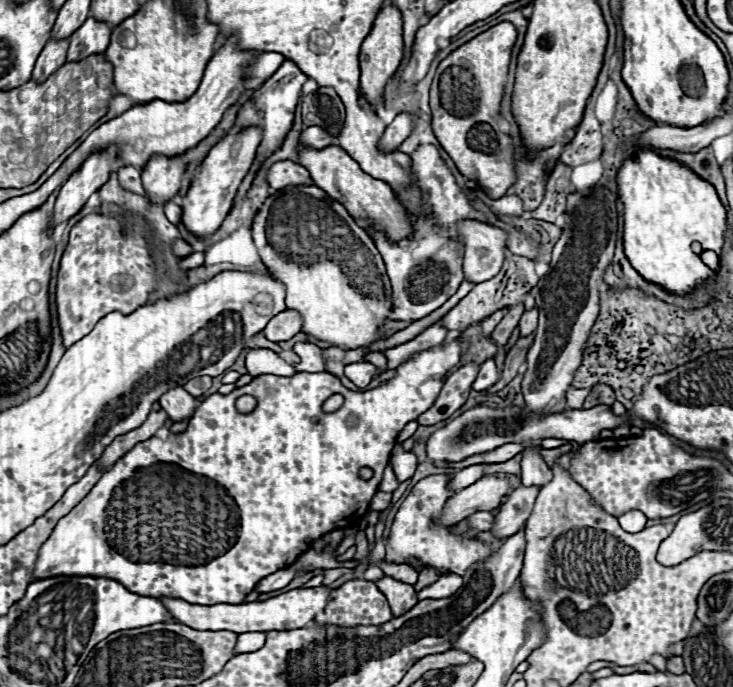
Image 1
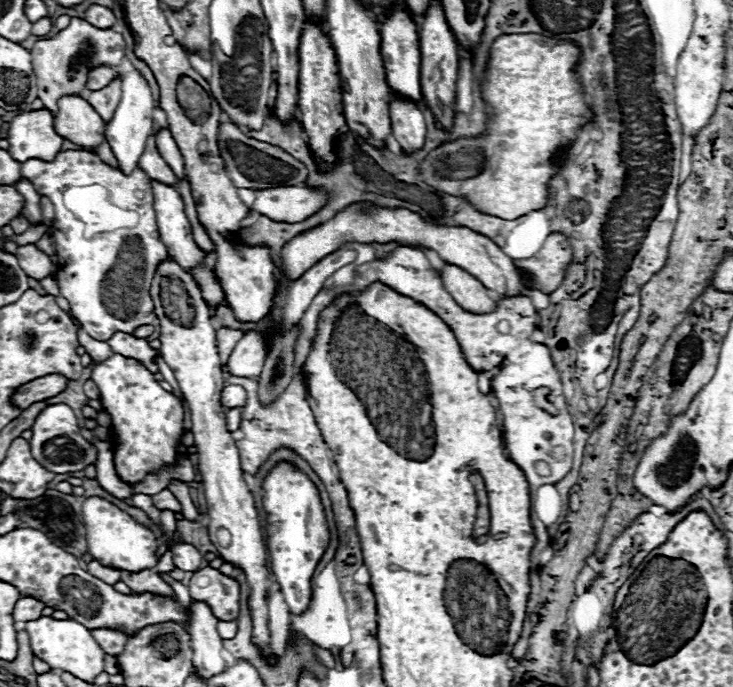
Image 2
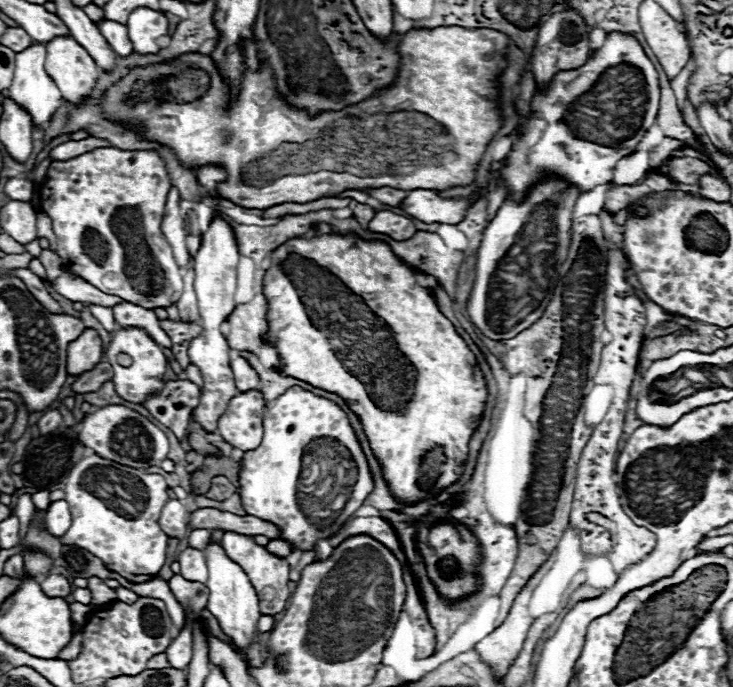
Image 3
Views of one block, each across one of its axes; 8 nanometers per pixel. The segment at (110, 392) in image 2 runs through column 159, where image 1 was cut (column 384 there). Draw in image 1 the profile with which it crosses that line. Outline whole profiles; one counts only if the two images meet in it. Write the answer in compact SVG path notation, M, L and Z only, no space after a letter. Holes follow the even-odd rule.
M454 338L450 342L444 342L440 346L422 350L418 354L414 354L412 358L408 358L406 362L402 362L396 368L396 376L386 380L384 384L376 386L376 388L368 388L362 392L352 392L348 388L344 388L340 384L340 380L330 374L330 372L296 372L294 376L272 376L272 374L262 374L252 378L250 384L236 388L236 400L244 394L250 394L256 398L256 408L248 414L240 414L236 412L226 412L226 396L228 394L212 394L208 396L194 412L194 416L188 422L188 428L180 434L168 434L166 440L152 436L150 440L144 440L140 444L136 444L128 454L124 454L108 472L102 474L102 478L96 482L96 486L86 494L84 500L80 500L54 528L54 532L50 534L50 538L44 542L44 546L40 548L32 578L50 578L50 576L110 576L112 580L118 580L122 586L130 588L130 592L138 592L142 596L174 596L178 600L186 600L190 604L240 604L244 602L244 598L256 588L256 584L266 578L268 574L290 566L302 552L306 552L314 540L318 540L320 536L332 532L332 530L340 530L340 528L350 528L352 524L358 524L360 518L366 514L368 504L372 500L372 496L378 492L378 484L382 480L382 472L384 466L388 466L392 448L396 444L396 438L400 434L400 430L416 420L422 412L426 412L426 408L430 408L430 404L434 404L434 400L438 398L438 388L442 388L442 380L446 380L446 376L450 374L450 370L462 360L462 356L468 352L470 344L462 342L460 338ZM274 388L274 394L268 396L266 390ZM332 394L342 394L344 396L344 404L342 408L338 408L336 412L322 412L322 404L326 398L330 398ZM348 416L358 416L358 424L356 426L348 426ZM360 468L372 468L374 470L374 478L370 480L362 480L360 478ZM226 502L226 504L224 504ZM230 502L234 506L230 506ZM338 524L338 526L336 526ZM188 536L198 536L198 538L188 538ZM150 562L162 562L162 564L174 564L178 568L162 568L162 566L150 566ZM156 590L156 592L154 592Z

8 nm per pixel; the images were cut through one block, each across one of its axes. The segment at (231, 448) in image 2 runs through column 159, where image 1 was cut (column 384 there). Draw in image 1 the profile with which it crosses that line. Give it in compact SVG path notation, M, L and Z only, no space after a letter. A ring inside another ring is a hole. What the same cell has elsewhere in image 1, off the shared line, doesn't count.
M314 184L286 186L276 194L270 194L256 212L252 222L252 240L258 248L258 254L262 256L264 266L280 282L286 284L286 306L302 314L302 332L344 350L354 350L382 340L378 330L390 314L390 282L386 278L386 268L372 238L364 228L358 228L358 224L346 212L346 208L342 208L342 204L330 200L330 196L326 196L326 192L322 192Z

